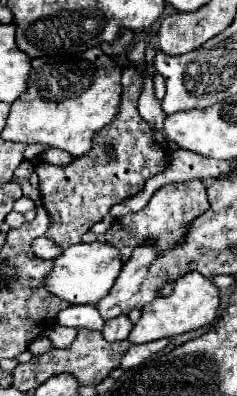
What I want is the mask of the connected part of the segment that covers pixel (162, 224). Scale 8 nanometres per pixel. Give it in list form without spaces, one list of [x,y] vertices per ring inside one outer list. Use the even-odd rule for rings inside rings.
[[[194,179],[194,181],[184,181],[184,183],[170,183],[158,189],[142,211],[128,213],[126,217],[116,219],[112,227],[106,231],[106,243],[120,249],[122,261],[126,261],[132,255],[134,247],[142,245],[148,239],[156,241],[158,251],[168,251],[168,249],[174,249],[176,243],[182,241],[184,233],[188,231],[190,221],[206,211],[208,211],[208,199],[206,199],[206,187],[202,181]]]

